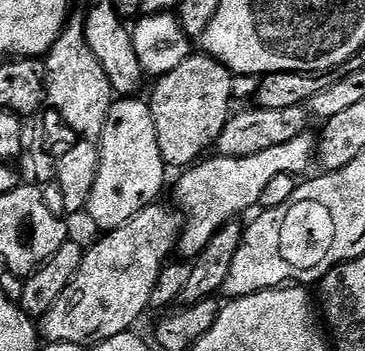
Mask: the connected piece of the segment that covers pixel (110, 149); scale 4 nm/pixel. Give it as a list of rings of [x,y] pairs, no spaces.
[[[139,97],[120,98],[113,101],[104,125],[104,131],[100,137],[98,176],[86,207],[86,214],[89,214],[93,224],[101,226],[101,231],[104,232],[122,228],[131,218],[138,216],[138,212],[142,212],[147,206],[153,205],[159,199],[156,197],[164,190],[166,167],[162,160],[162,152],[158,148],[158,131],[154,129],[152,108],[147,101],[140,101]]]

